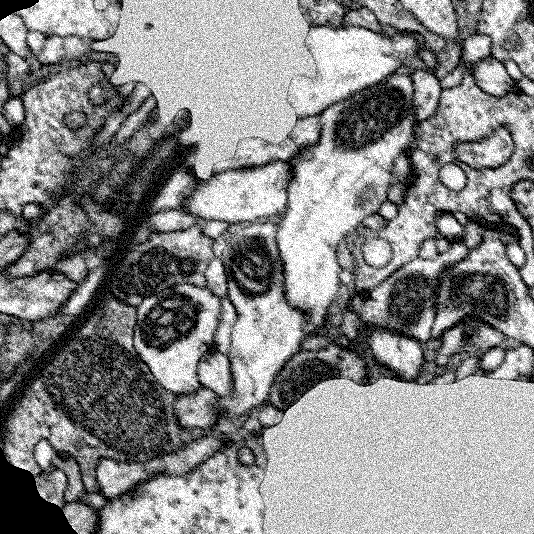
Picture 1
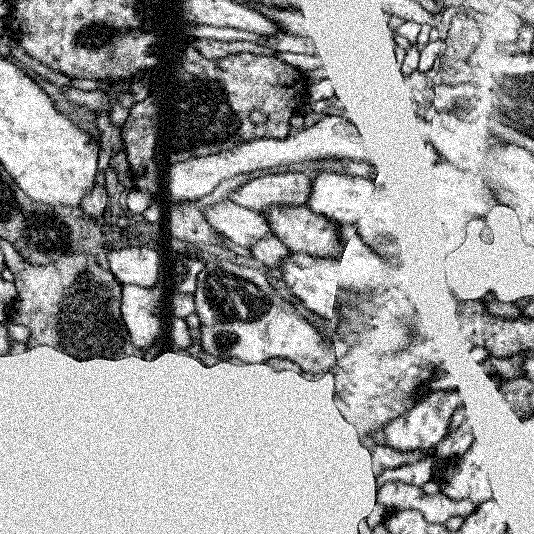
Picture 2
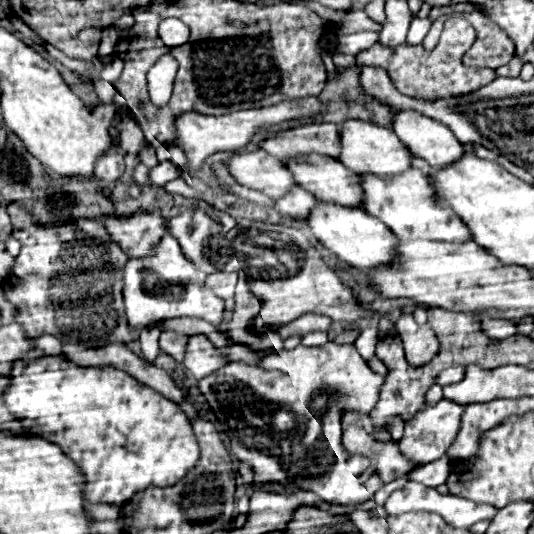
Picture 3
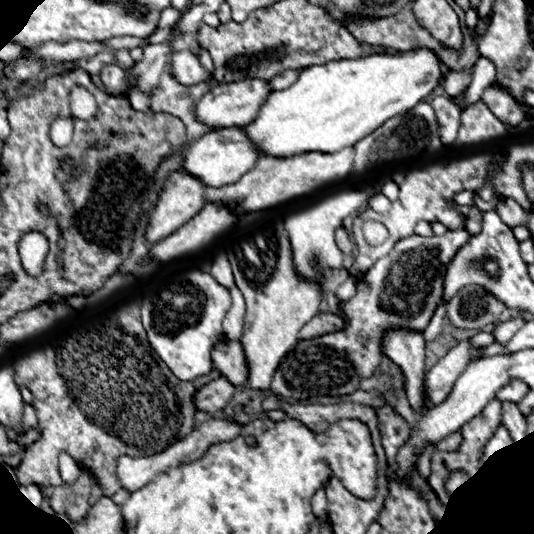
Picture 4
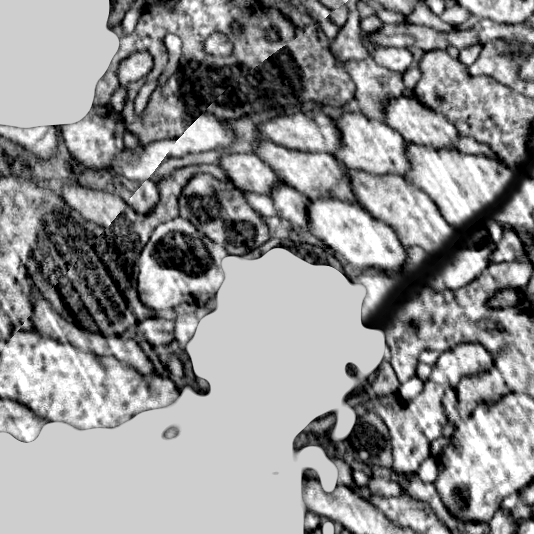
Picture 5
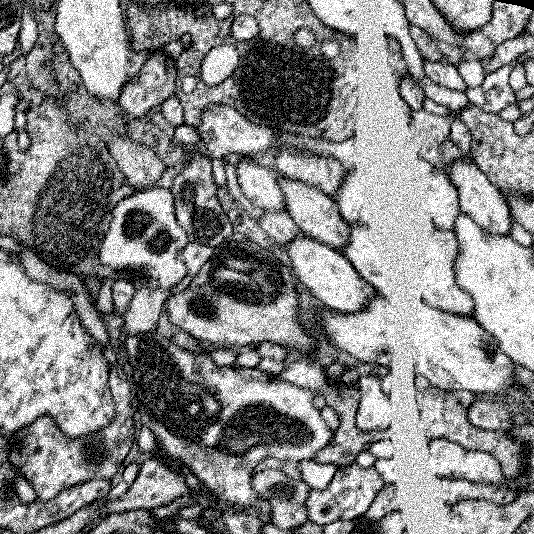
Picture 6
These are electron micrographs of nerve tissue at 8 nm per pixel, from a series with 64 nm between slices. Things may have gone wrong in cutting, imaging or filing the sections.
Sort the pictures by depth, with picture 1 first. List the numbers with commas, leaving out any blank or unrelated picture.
1, 4, 5, 6, 3, 2

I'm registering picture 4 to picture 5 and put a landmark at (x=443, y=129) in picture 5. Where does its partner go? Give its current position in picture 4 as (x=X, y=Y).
(x=267, y=84)

